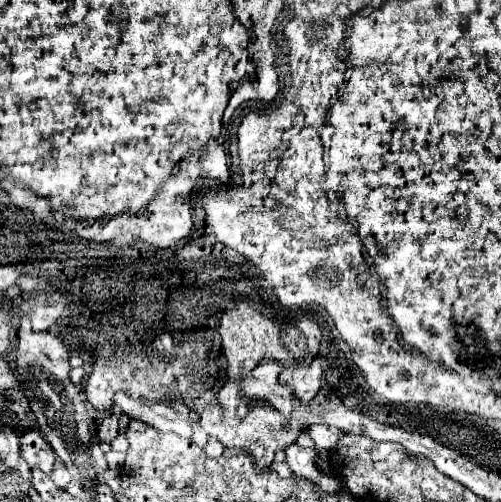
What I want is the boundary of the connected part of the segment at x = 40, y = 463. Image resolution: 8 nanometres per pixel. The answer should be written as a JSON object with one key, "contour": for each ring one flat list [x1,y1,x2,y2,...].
{"contour":[[28,431,20,437,20,455,32,469,40,469,44,473,50,473,56,463,56,453,38,431]]}

